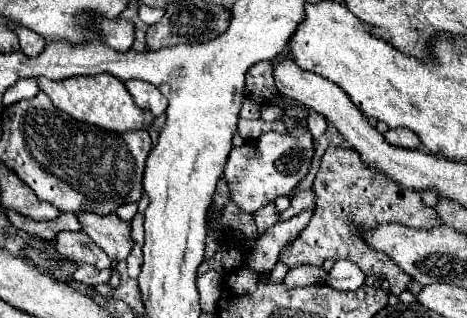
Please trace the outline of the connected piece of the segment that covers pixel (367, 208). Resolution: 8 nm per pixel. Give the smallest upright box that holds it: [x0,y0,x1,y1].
[280,146,440,296]

